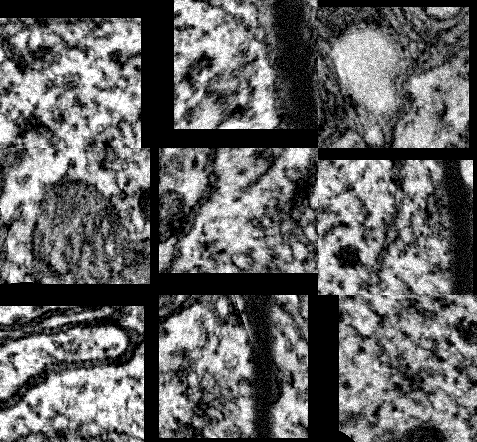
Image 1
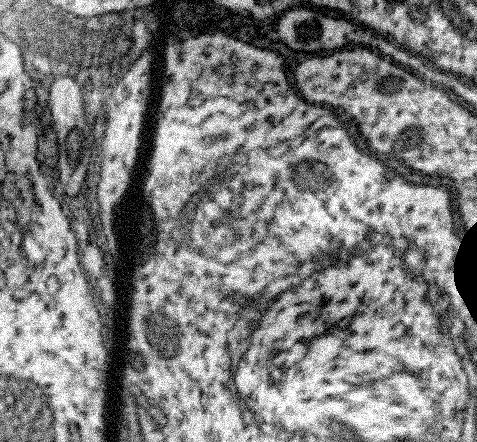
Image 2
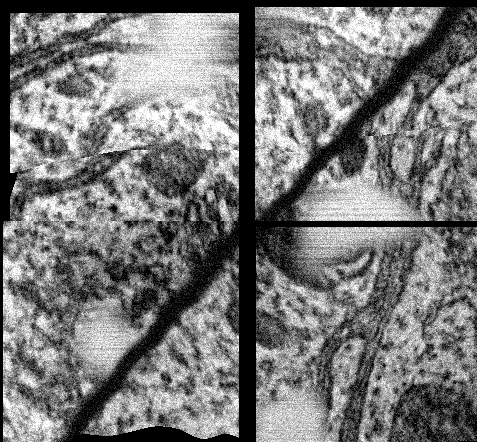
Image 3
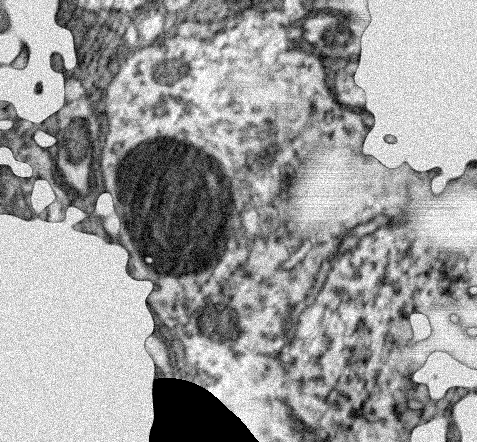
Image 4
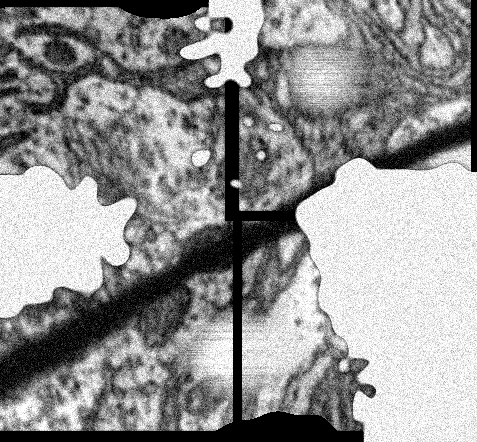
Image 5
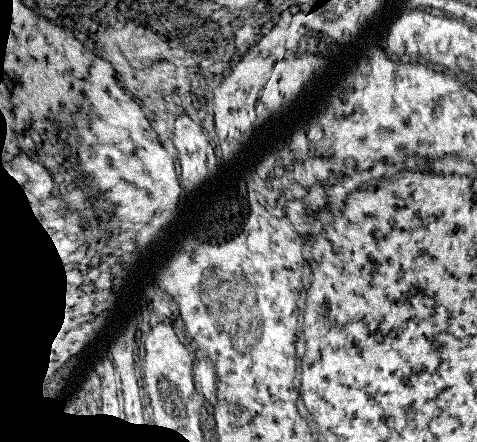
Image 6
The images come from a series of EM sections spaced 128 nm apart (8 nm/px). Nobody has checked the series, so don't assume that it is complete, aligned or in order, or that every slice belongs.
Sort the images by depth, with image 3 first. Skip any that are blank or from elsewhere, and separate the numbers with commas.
3, 2, 4, 5, 6, 1

